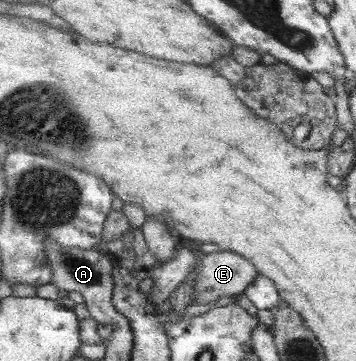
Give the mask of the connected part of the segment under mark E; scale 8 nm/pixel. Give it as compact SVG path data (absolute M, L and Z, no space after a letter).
M226 250L202 253L195 274L197 279L192 282L196 293L187 300L196 304L199 301L208 302L215 297L245 294L258 275L256 265L240 253Z

